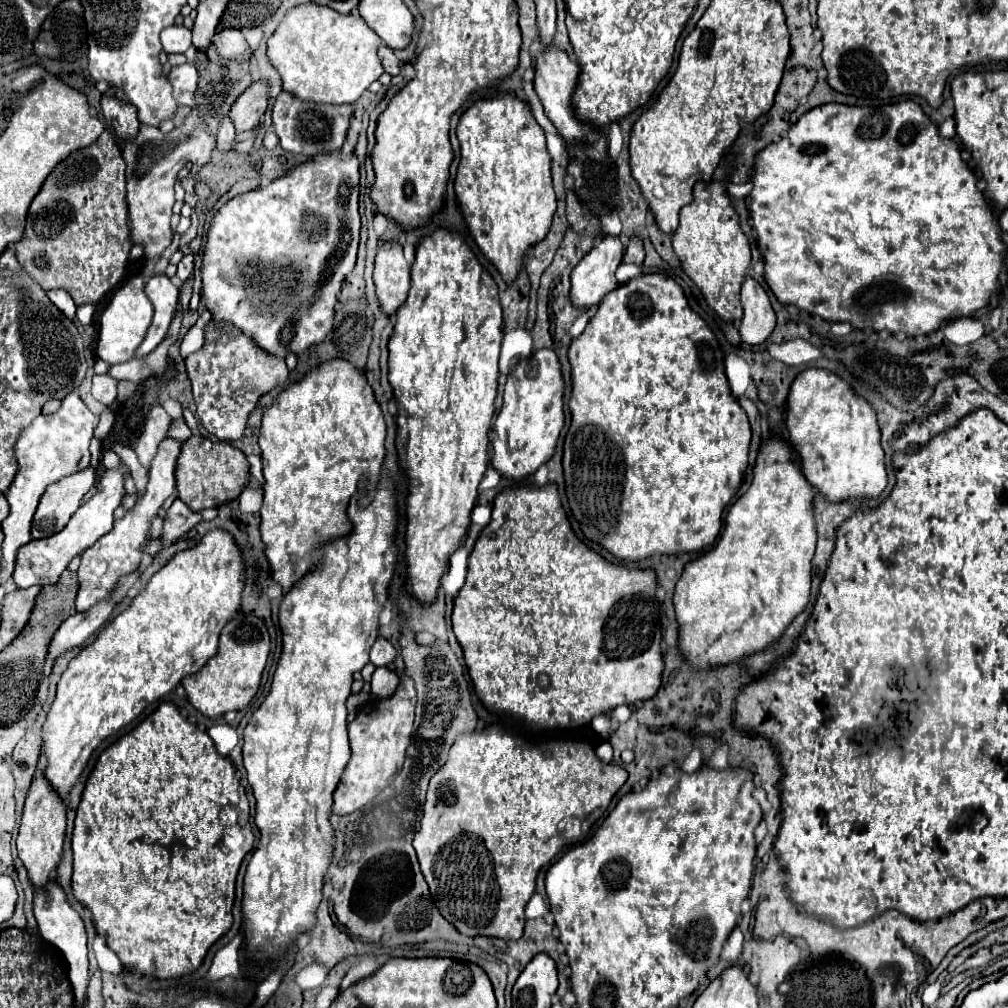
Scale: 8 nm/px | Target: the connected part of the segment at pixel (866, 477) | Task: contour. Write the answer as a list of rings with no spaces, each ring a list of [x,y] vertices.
[[[806,369],[794,379],[786,405],[788,441],[800,453],[804,477],[828,501],[878,497],[884,491],[888,475],[876,411],[846,379],[828,369]]]

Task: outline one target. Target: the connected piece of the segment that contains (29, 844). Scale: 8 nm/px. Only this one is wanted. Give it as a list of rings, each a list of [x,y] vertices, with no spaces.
[[[40,765],[32,779],[28,797],[26,797],[20,833],[18,833],[18,841],[16,841],[18,857],[22,859],[24,867],[28,869],[32,885],[36,885],[36,887],[44,885],[50,877],[50,871],[58,867],[58,863],[62,859],[64,831],[66,831],[66,801],[60,799],[60,795],[56,795],[56,789],[48,783],[48,779],[44,775],[44,767]]]

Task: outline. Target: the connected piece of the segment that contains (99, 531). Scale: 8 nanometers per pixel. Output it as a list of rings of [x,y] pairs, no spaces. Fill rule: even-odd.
[[[120,463],[120,467],[116,467],[116,469],[108,469],[102,475],[100,483],[96,485],[96,493],[92,495],[92,499],[88,503],[80,505],[80,509],[72,515],[72,519],[60,533],[54,533],[52,537],[46,537],[40,541],[30,541],[28,545],[24,545],[16,555],[14,583],[22,589],[32,587],[32,585],[40,585],[40,587],[56,585],[60,575],[66,571],[68,563],[72,561],[72,557],[86,551],[88,547],[92,547],[102,535],[106,535],[112,529],[114,511],[120,505],[122,497],[126,495],[124,481],[128,475],[130,475],[130,469],[124,463]]]

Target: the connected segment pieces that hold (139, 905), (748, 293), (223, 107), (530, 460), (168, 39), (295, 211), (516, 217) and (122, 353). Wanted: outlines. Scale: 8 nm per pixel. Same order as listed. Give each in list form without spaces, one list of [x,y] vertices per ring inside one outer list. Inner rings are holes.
[[[170,703],[170,707],[158,707],[152,715],[148,715],[136,729],[126,733],[118,739],[118,743],[112,743],[108,749],[102,751],[102,755],[96,761],[96,767],[92,769],[82,801],[76,811],[74,821],[74,833],[72,833],[72,851],[74,851],[74,875],[72,875],[72,891],[74,897],[86,905],[94,915],[94,925],[98,935],[106,937],[108,947],[118,955],[122,965],[134,967],[134,971],[142,975],[154,975],[158,979],[170,979],[180,977],[186,973],[192,973],[202,963],[206,951],[232,927],[232,903],[234,903],[234,883],[240,869],[240,863],[244,855],[254,845],[254,833],[252,827],[248,827],[250,819],[250,807],[244,787],[234,775],[234,765],[222,757],[214,741],[208,733],[198,731],[196,725],[188,723],[178,707]]]
[[[746,275],[742,283],[742,307],[744,315],[740,321],[740,337],[748,345],[760,345],[768,339],[776,325],[776,315],[764,287]]]
[[[206,57],[206,63],[200,71],[198,91],[196,91],[196,107],[188,113],[184,123],[170,133],[162,133],[158,127],[140,125],[138,111],[126,101],[118,97],[102,95],[102,113],[106,121],[112,125],[112,131],[122,137],[116,137],[116,143],[122,149],[122,157],[126,161],[126,181],[128,181],[128,215],[130,215],[130,233],[134,243],[144,245],[144,255],[148,259],[160,255],[172,243],[172,205],[174,205],[174,183],[180,169],[186,163],[193,163],[199,167],[204,166],[216,147],[216,135],[222,123],[222,117],[230,113],[234,101],[252,85],[250,75],[250,61],[212,61]],[[140,127],[140,131],[138,131]],[[134,139],[134,141],[124,141]]]
[[[540,349],[540,351],[534,351],[528,359],[520,361],[508,373],[508,381],[506,381],[506,387],[504,387],[504,405],[498,411],[496,421],[494,421],[496,439],[492,441],[492,449],[494,449],[492,465],[504,477],[510,477],[510,479],[522,479],[526,475],[536,473],[536,469],[554,455],[562,427],[564,427],[564,377],[562,377],[562,367],[560,367],[558,355],[552,349]]]
[[[178,25],[164,29],[160,39],[162,39],[162,47],[166,53],[184,53],[192,45],[190,29],[178,27]]]
[[[334,151],[334,153],[322,153],[322,155],[316,155],[316,157],[312,157],[312,159],[310,159],[310,161],[306,161],[306,163],[300,163],[300,165],[296,165],[296,167],[292,167],[292,169],[290,169],[290,171],[288,171],[288,173],[286,173],[286,175],[282,175],[282,177],[278,177],[278,179],[274,179],[274,181],[272,181],[272,183],[270,183],[270,185],[266,185],[266,187],[258,187],[258,189],[254,189],[254,191],[248,191],[248,193],[242,193],[242,195],[238,195],[238,197],[234,197],[234,199],[230,199],[230,201],[228,201],[228,203],[226,203],[226,205],[224,205],[224,207],[222,207],[222,209],[220,209],[220,211],[218,211],[218,213],[216,213],[216,217],[214,217],[214,221],[212,221],[212,227],[210,227],[210,231],[208,231],[208,243],[206,243],[206,249],[204,249],[204,265],[202,265],[202,297],[204,297],[204,305],[206,305],[206,309],[210,309],[210,311],[212,311],[212,319],[216,319],[216,321],[228,321],[228,323],[232,323],[232,325],[234,325],[234,327],[240,327],[240,329],[242,329],[242,331],[244,331],[244,333],[246,333],[246,335],[252,335],[252,337],[254,337],[254,339],[256,339],[256,343],[260,343],[260,347],[264,347],[264,349],[266,349],[266,351],[268,351],[268,353],[272,353],[272,355],[280,355],[280,357],[286,357],[286,353],[288,353],[288,351],[294,351],[294,353],[302,353],[302,351],[306,351],[306,349],[308,349],[308,347],[310,347],[310,345],[314,345],[314,343],[320,343],[320,341],[322,341],[322,339],[324,339],[324,337],[326,337],[326,335],[328,335],[328,331],[330,331],[330,329],[332,329],[332,325],[334,325],[334,305],[336,305],[336,297],[338,297],[338,291],[340,291],[340,283],[342,283],[342,281],[344,281],[344,279],[346,279],[346,275],[348,275],[348,273],[350,273],[350,271],[352,271],[352,269],[354,269],[354,263],[356,263],[356,251],[358,251],[358,239],[360,239],[360,213],[358,213],[358,193],[360,193],[360,189],[358,189],[358,183],[360,183],[360,173],[358,173],[358,169],[360,169],[360,161],[358,161],[358,157],[356,157],[356,153],[350,153],[350,155],[342,155],[342,153],[340,153],[340,151]],[[256,269],[262,269],[262,271],[264,271],[264,273],[262,273],[262,277],[266,277],[266,279],[268,279],[268,277],[270,277],[270,275],[272,275],[272,277],[274,277],[274,279],[272,279],[272,277],[270,277],[270,279],[268,279],[268,281],[264,281],[264,279],[262,279],[262,281],[254,281],[254,279],[250,279],[250,273],[254,273],[254,271],[256,271]]]
[[[500,93],[492,99],[478,99],[460,117],[456,129],[462,159],[456,175],[456,197],[464,219],[480,251],[496,265],[506,283],[516,279],[526,249],[542,241],[552,225],[556,211],[556,197],[550,177],[550,155],[546,149],[546,135],[532,115],[532,107],[512,93]]]
[[[136,275],[136,277],[128,279],[114,293],[110,305],[104,309],[104,313],[100,317],[100,335],[98,335],[98,349],[96,349],[96,353],[108,365],[118,365],[118,363],[130,361],[134,357],[134,351],[142,343],[142,339],[146,335],[146,329],[150,327],[152,303],[144,295],[144,283],[146,283],[144,275]]]

